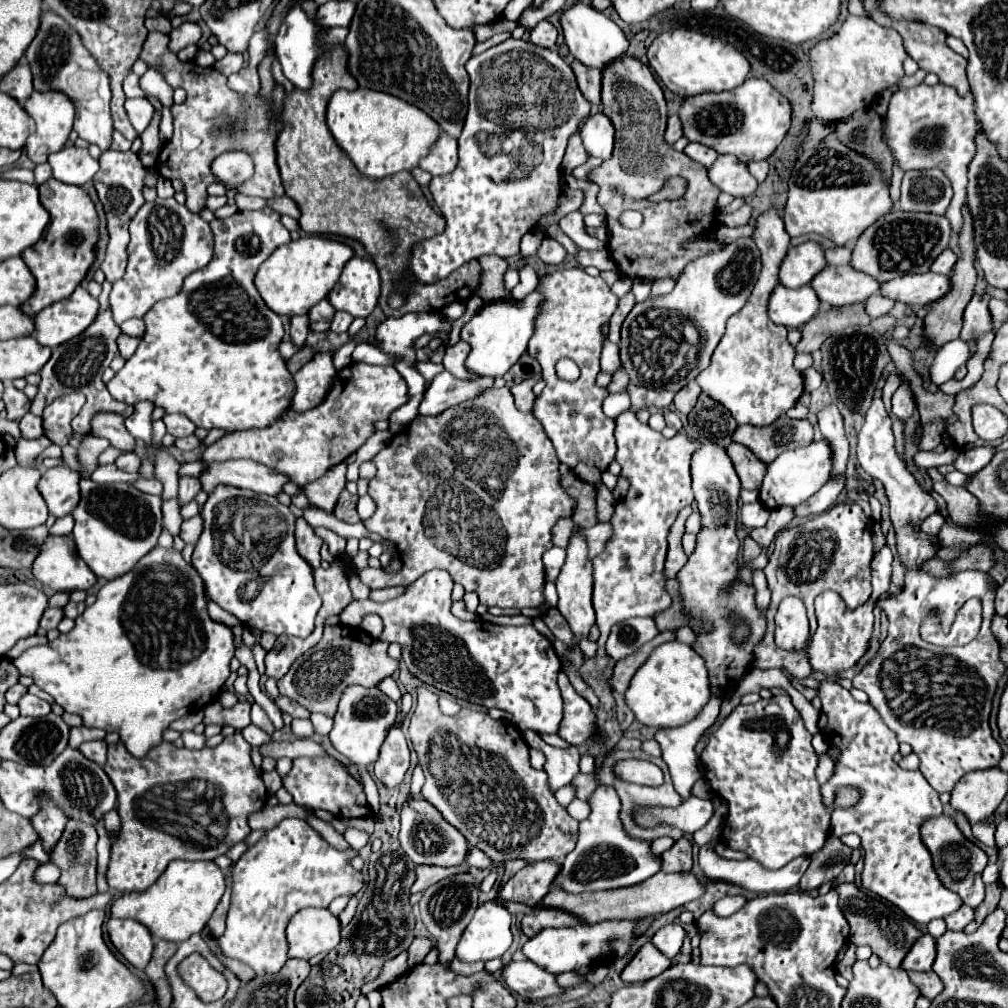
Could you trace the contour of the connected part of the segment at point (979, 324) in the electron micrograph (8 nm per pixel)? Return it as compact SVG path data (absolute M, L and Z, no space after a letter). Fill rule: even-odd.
M973 295L969 305L963 313L963 329L961 329L961 341L965 341L969 347L975 347L975 339L987 331L993 331L993 319L989 313L989 295Z

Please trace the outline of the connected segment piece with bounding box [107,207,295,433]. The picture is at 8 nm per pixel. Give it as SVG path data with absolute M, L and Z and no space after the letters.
M263 207L259 211L237 211L227 219L211 221L215 233L213 259L201 271L189 275L175 297L161 299L147 311L143 317L145 335L141 337L141 345L125 367L107 383L109 393L117 401L135 405L141 399L149 399L167 413L187 415L197 427L221 427L227 433L253 427L261 429L273 423L273 419L279 419L281 411L291 405L295 381L277 351L285 333L283 321L265 305L253 283L259 265L279 245L291 241L289 231L279 219L281 215L277 211Z

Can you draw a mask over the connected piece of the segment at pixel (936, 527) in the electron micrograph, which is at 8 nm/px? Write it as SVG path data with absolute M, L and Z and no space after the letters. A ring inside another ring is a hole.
M933 513L933 515L929 515L923 523L921 523L921 529L927 533L927 535L937 535L939 531L941 531L941 527L943 527L943 517L939 515L939 513Z

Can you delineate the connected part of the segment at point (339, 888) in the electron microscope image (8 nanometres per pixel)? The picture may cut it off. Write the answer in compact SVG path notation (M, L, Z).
M283 819L275 829L267 831L253 847L249 847L241 859L233 865L231 877L231 907L227 913L227 929L215 939L225 957L247 963L257 975L273 973L287 961L289 943L285 939L285 927L289 919L303 907L329 907L339 895L353 897L365 885L363 873L351 867L353 851L337 851L319 833L315 833L303 819Z

